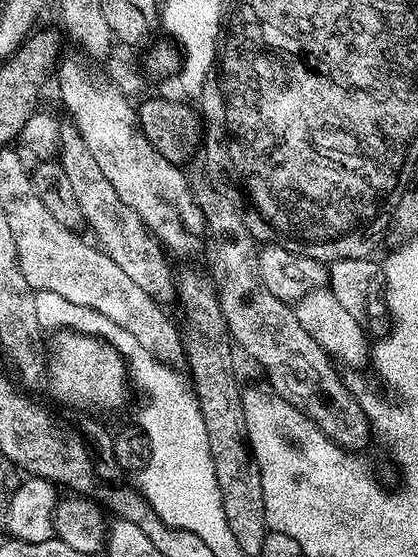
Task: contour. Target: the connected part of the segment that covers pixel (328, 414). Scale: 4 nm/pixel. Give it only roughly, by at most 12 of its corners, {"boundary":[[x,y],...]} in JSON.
{"boundary":[[196,185],[232,343],[277,396],[358,451],[367,414],[257,273],[230,196]]}

